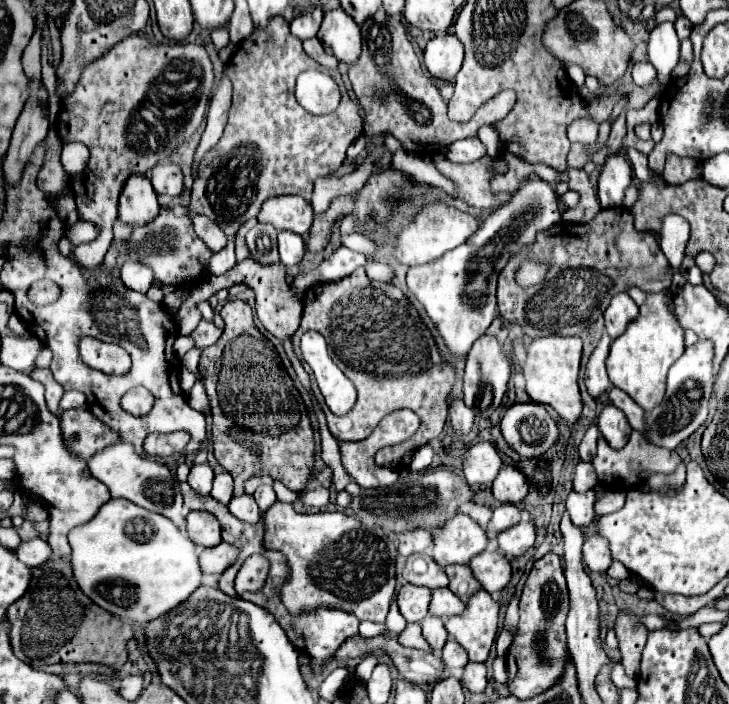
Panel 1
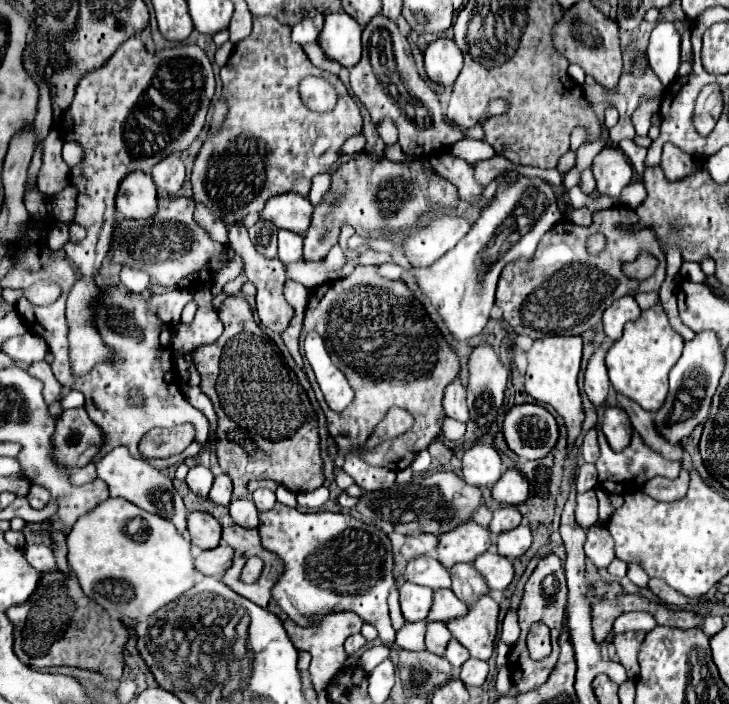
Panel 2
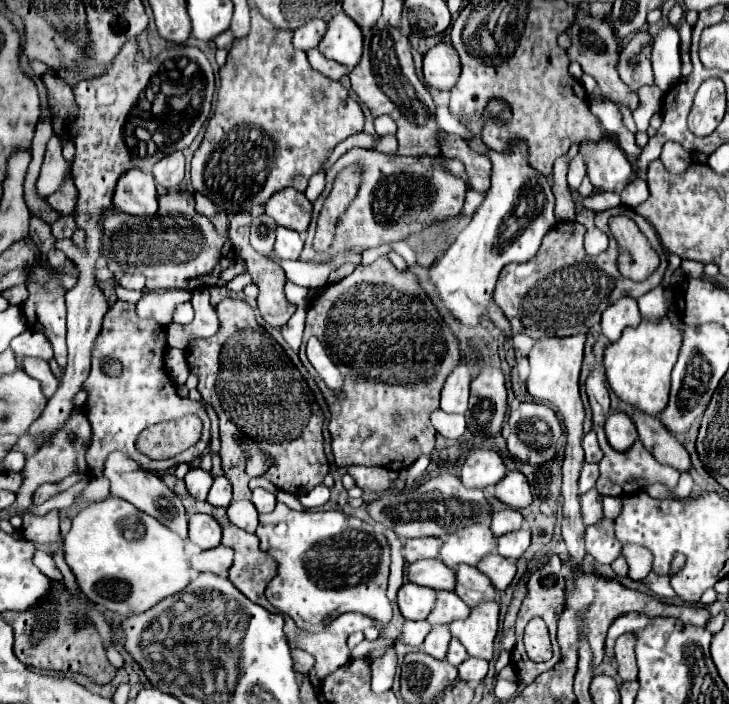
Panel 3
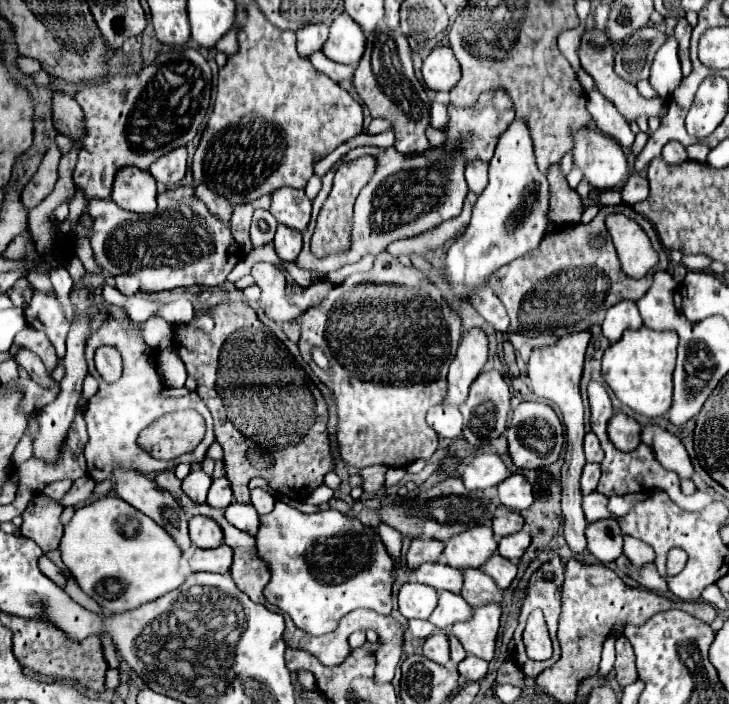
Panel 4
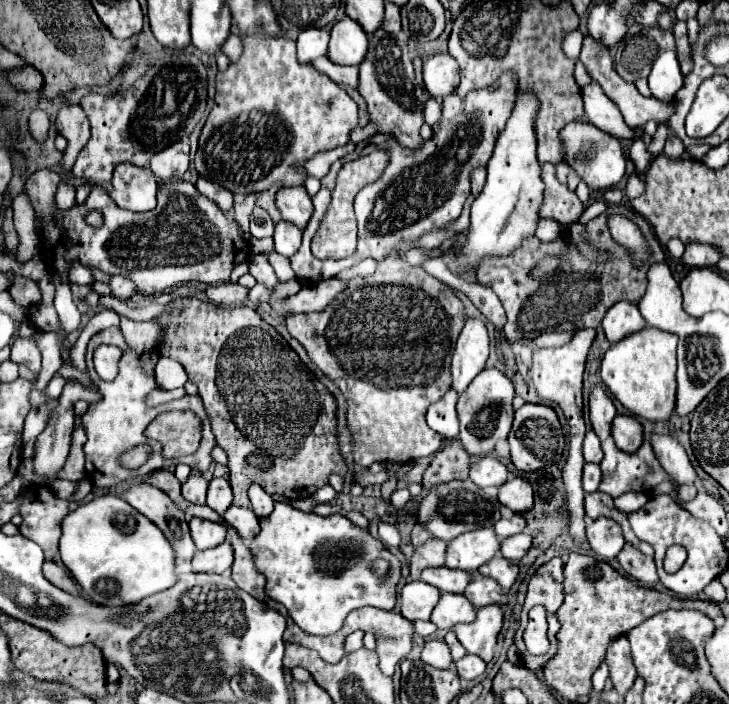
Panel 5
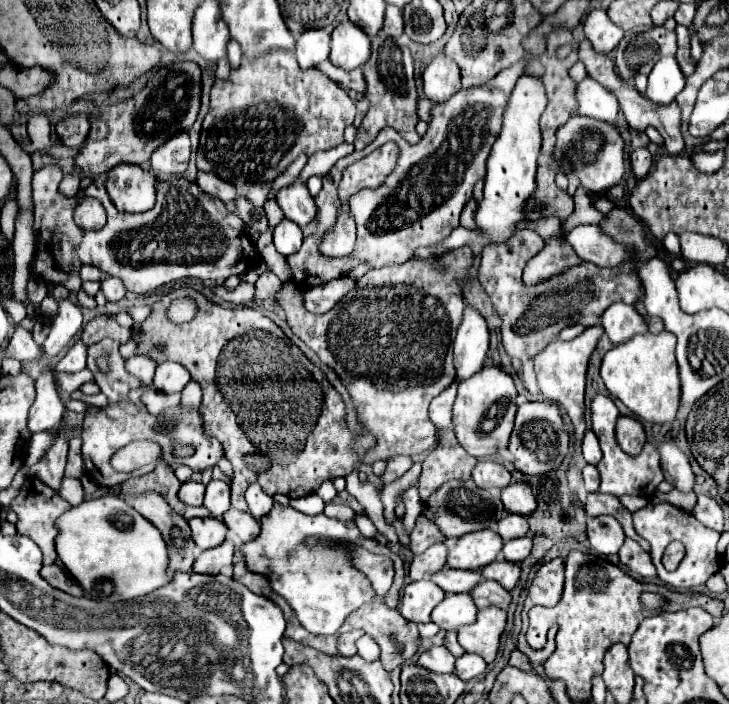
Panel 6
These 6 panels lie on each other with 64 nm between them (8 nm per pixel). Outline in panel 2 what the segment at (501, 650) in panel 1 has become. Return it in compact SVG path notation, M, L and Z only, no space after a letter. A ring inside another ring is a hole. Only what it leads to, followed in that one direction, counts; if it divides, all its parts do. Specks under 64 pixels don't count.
M499 638L497 641L496 650L496 667L499 668L500 666L507 666L510 647Z

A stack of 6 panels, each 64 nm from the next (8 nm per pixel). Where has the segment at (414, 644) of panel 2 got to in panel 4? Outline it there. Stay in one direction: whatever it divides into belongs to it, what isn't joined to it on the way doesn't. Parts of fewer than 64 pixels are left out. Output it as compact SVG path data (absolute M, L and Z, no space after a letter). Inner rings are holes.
M410 620L410 622L408 622L408 630L412 632L414 638L424 640L424 638L428 638L430 634L434 634L436 626L432 626L428 620Z

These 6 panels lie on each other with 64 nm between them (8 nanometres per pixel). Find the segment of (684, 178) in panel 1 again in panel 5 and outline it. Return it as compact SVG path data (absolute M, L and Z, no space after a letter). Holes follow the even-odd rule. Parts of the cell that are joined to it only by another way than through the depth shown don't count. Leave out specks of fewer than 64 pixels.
M670 136L665 143L663 153L670 158L682 158L682 152L684 152L684 144L678 138Z

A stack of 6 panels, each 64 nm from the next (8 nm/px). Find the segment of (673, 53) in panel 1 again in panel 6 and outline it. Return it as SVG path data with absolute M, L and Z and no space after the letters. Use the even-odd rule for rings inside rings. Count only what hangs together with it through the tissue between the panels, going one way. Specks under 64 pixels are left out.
M662 56L660 62L654 64L648 74L648 90L646 96L660 106L674 102L678 92L684 90L684 74L674 56Z

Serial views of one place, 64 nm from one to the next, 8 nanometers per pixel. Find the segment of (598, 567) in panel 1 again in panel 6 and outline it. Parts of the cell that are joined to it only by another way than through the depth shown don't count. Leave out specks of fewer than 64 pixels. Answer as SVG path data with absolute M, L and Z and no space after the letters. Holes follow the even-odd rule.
M612 516L590 518L586 534L588 534L592 550L600 556L618 554L618 550L622 548L624 540L626 540L626 536L622 532L622 526Z

